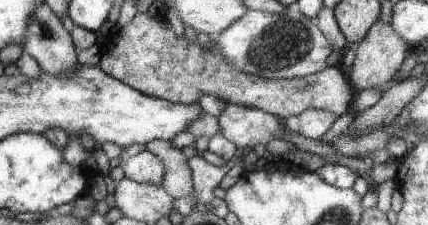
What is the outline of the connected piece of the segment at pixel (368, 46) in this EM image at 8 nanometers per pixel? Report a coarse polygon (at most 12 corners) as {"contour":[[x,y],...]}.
{"contour":[[378,20],[358,44],[348,80],[355,95],[381,92],[407,42]]}

